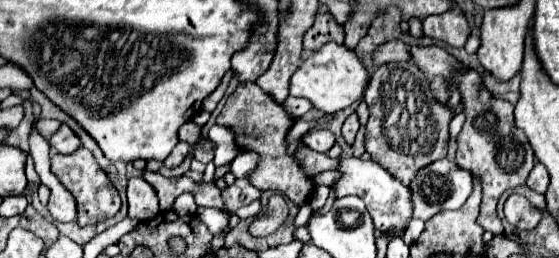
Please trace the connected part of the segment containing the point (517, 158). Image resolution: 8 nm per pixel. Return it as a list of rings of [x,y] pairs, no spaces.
[[[461,69],[461,71],[455,71],[453,73],[453,83],[457,85],[459,93],[461,93],[461,105],[463,105],[463,115],[467,117],[465,119],[465,125],[457,137],[457,165],[461,169],[467,169],[467,171],[473,171],[481,177],[481,183],[483,183],[483,201],[481,201],[481,213],[477,217],[477,223],[485,229],[485,231],[491,231],[493,235],[499,235],[503,233],[503,223],[501,219],[497,217],[497,201],[501,197],[503,191],[507,189],[513,189],[517,185],[525,185],[527,181],[527,175],[529,171],[533,169],[533,163],[535,163],[535,155],[533,155],[533,149],[529,145],[529,139],[527,135],[515,127],[513,123],[513,105],[509,101],[503,101],[503,99],[497,99],[493,97],[493,93],[485,87],[481,75],[475,71],[475,69]]]

